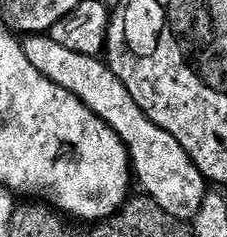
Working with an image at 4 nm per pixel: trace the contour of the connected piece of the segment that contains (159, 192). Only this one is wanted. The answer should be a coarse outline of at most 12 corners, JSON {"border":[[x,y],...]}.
{"border":[[49,34],[22,43],[48,81],[117,131],[133,178],[193,221],[208,181],[101,58]]}

